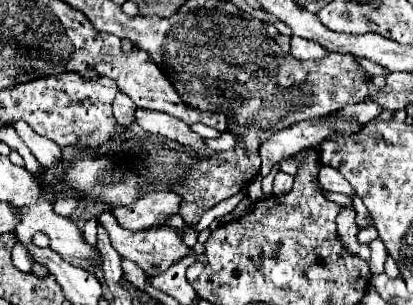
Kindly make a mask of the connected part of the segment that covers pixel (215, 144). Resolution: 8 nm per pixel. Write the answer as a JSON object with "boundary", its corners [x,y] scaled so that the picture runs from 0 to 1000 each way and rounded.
{"boundary":[[[540,433],[530,452],[492,452],[496,485],[501,485],[501,492],[525,492],[525,498],[569,485],[569,459],[574,459],[574,452],[569,452],[569,439],[559,439],[559,433]]]}

